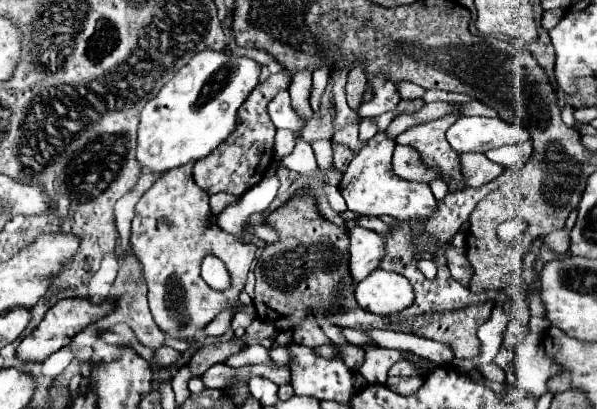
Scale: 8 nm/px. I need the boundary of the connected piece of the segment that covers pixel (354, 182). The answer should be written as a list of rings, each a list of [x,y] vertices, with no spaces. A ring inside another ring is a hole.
[[[383,132],[375,134],[367,146],[351,160],[347,172],[339,184],[341,196],[347,202],[347,208],[365,214],[365,216],[381,216],[389,214],[393,218],[411,220],[411,218],[427,218],[435,210],[435,196],[427,184],[421,182],[407,182],[393,174],[391,170],[391,154],[395,148],[395,140],[385,138]]]

